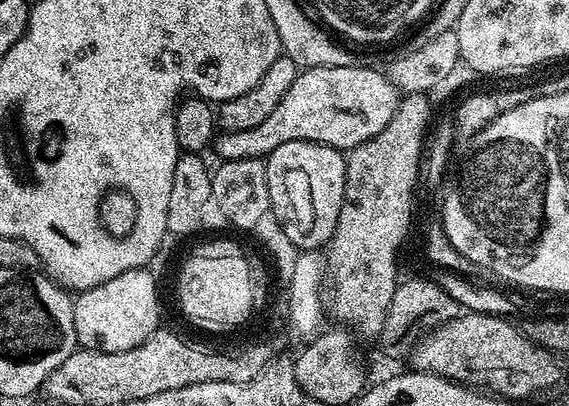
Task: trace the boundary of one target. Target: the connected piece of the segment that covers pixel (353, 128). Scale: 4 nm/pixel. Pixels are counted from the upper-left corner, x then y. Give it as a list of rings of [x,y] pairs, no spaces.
[[[355,62],[351,66],[319,66],[298,71],[295,82],[291,82],[291,90],[283,94],[279,106],[271,110],[271,114],[259,126],[251,126],[251,130],[239,130],[238,132],[221,132],[216,137],[215,149],[221,160],[242,160],[243,158],[255,158],[260,160],[267,158],[283,142],[315,142],[326,144],[338,150],[352,150],[363,142],[367,142],[391,122],[399,103],[399,89],[393,85],[384,71],[377,68],[360,68],[360,63]]]

